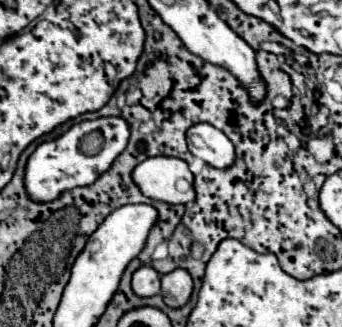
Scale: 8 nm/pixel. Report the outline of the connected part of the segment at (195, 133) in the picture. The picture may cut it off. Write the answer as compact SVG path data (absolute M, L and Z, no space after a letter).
M200 122L186 132L188 150L214 168L228 168L234 162L234 146L228 136L212 124Z

